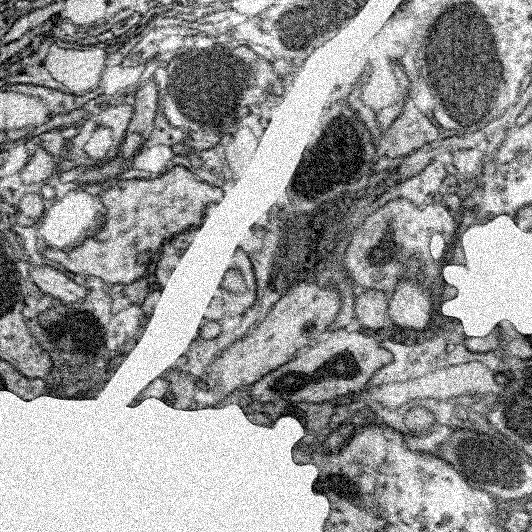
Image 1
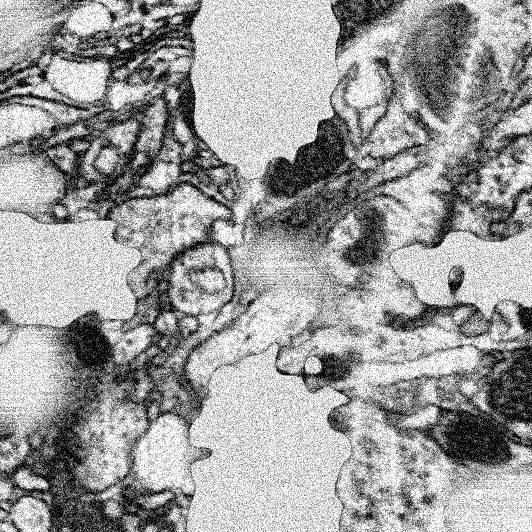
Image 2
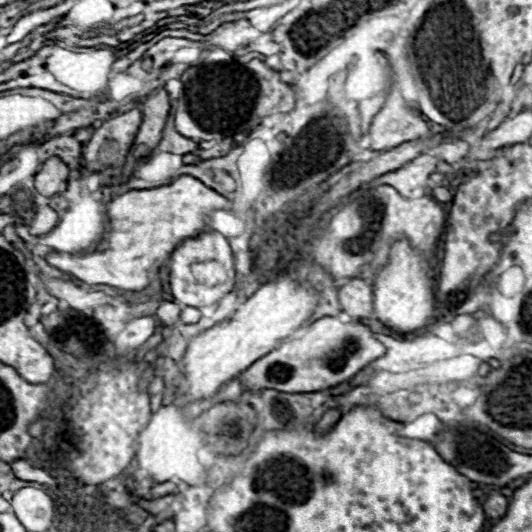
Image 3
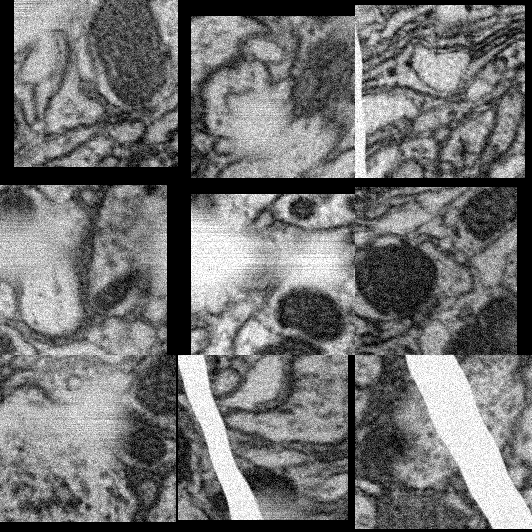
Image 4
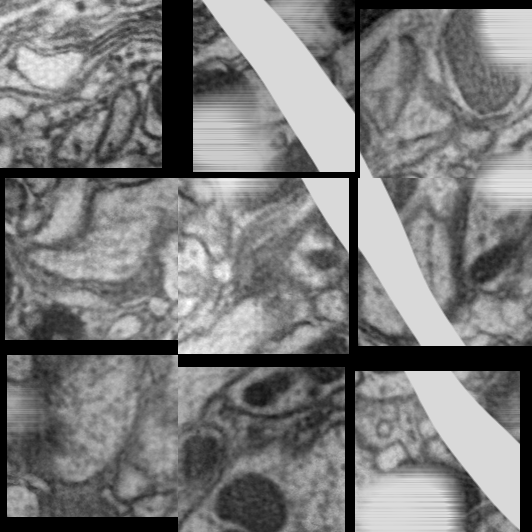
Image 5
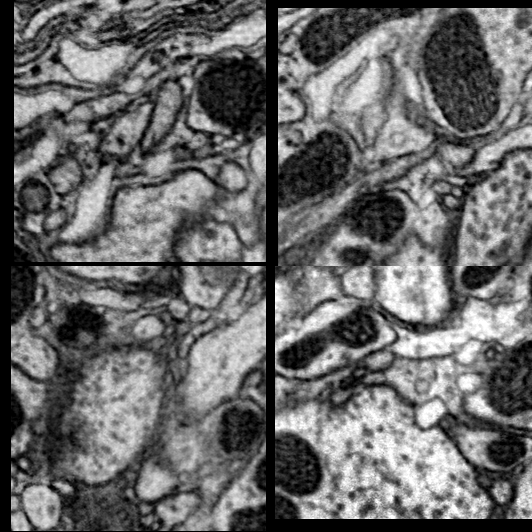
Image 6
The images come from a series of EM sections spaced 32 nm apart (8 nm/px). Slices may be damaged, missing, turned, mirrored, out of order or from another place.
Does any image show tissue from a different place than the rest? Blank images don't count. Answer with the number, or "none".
none

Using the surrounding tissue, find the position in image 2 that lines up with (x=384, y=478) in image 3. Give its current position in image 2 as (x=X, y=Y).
(x=386, y=469)

